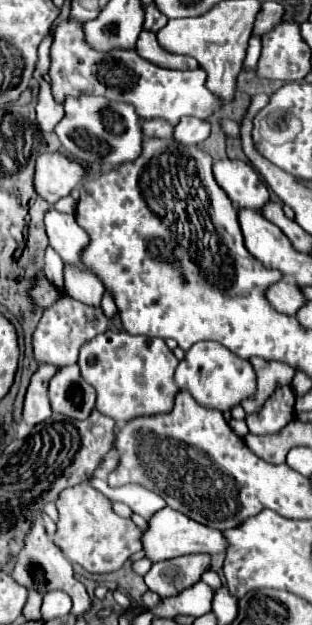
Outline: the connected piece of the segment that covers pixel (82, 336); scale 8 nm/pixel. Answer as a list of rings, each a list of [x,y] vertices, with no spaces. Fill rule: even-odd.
[[[62,296],[58,304],[52,304],[40,318],[34,334],[32,334],[32,350],[34,360],[38,364],[52,364],[52,366],[70,366],[76,364],[80,346],[94,338],[96,334],[104,332],[108,328],[108,320],[102,314],[100,308],[86,306],[70,296]]]

